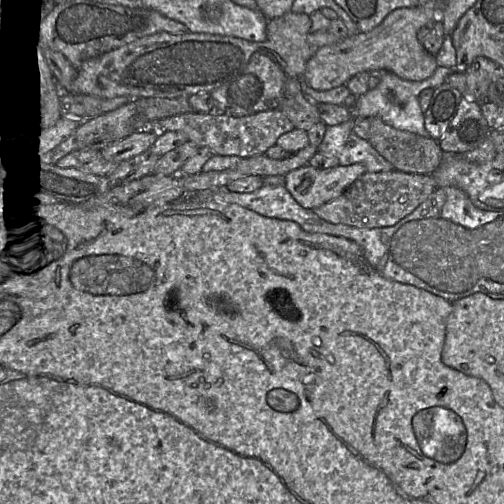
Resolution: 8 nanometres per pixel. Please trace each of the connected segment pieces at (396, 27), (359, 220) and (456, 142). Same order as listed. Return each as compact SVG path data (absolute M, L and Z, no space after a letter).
M428 2L411 8L392 11L378 26L369 32L350 34L338 42L318 49L306 63L302 77L304 84L318 91L344 85L354 75L374 70L388 71L409 81L423 81L433 75L438 65L435 56L428 53L417 39L417 32L427 22L435 20L444 3Z
M399 170L366 172L358 177L339 197L313 211L333 224L345 224L357 228L381 228L394 226L411 214L437 188L429 174L406 173Z
M463 97L447 132L438 143L444 153L465 153L478 147L490 132L480 104Z

